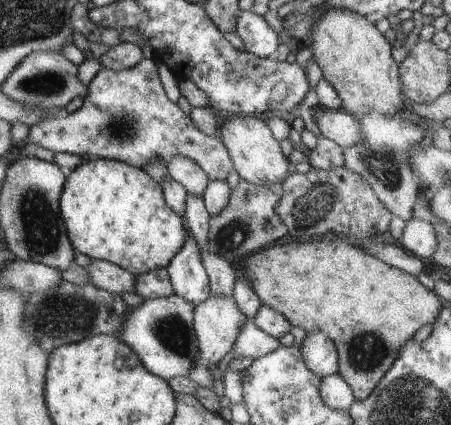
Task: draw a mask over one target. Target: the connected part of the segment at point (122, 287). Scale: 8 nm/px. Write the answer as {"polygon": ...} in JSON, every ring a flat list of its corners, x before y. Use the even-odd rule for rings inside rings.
{"polygon":[[92,259,90,267,87,267,86,270,89,274,90,283,95,288,120,296,135,290,138,277,128,270,123,270,120,266,107,261]]}

